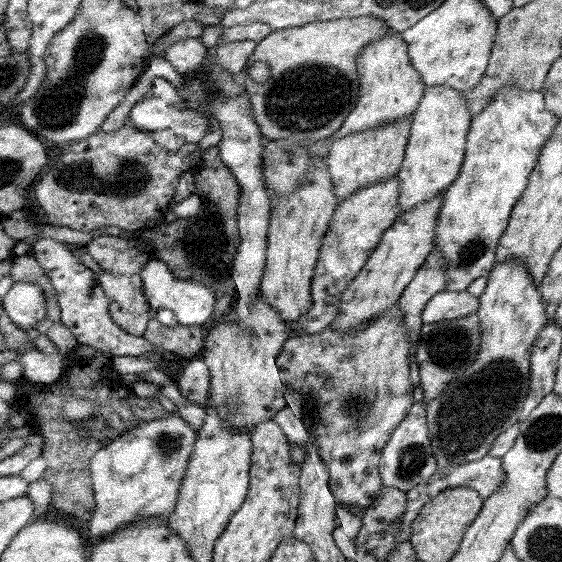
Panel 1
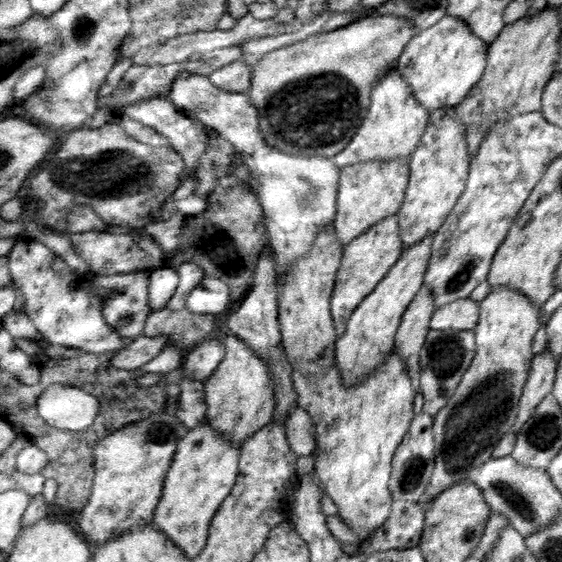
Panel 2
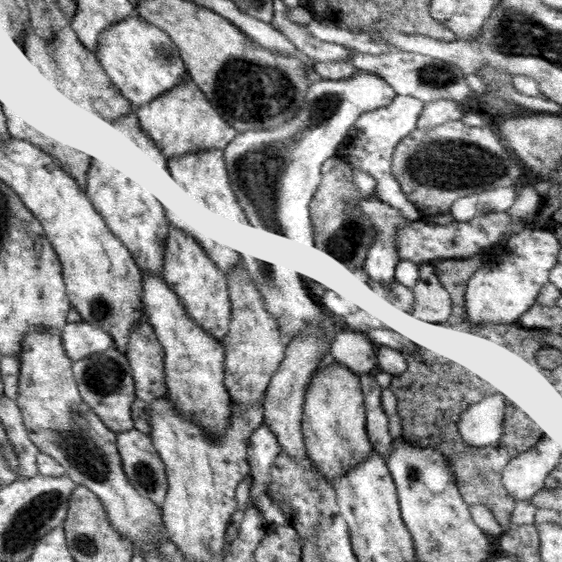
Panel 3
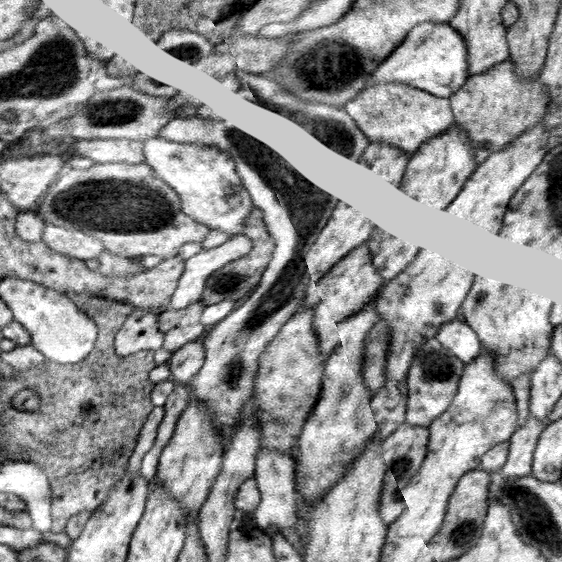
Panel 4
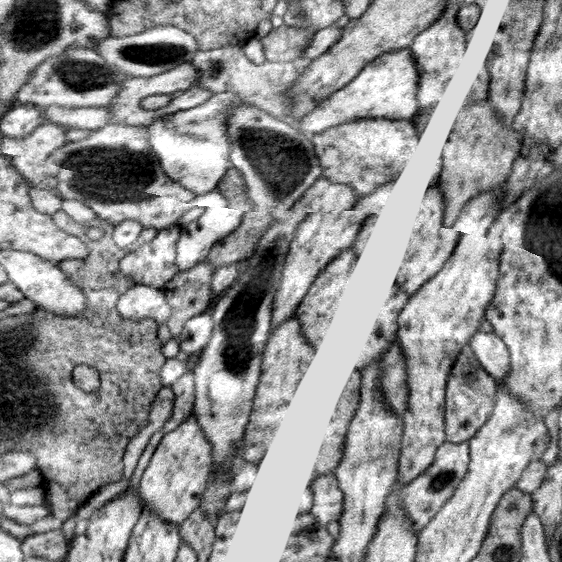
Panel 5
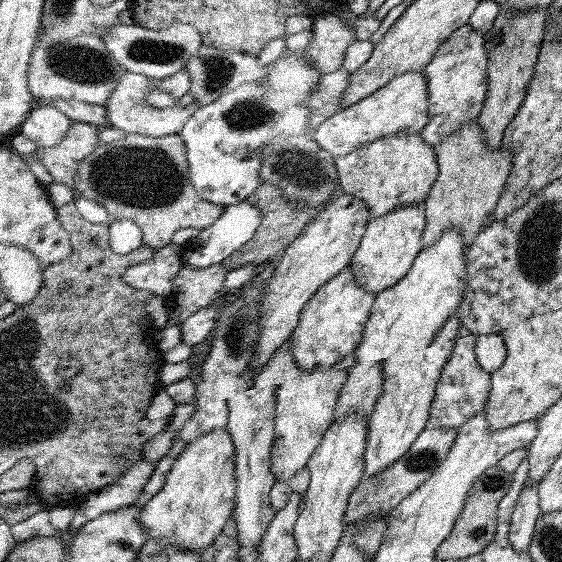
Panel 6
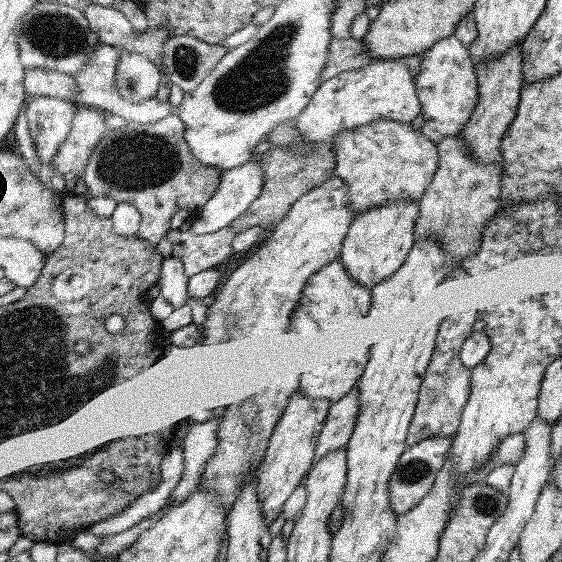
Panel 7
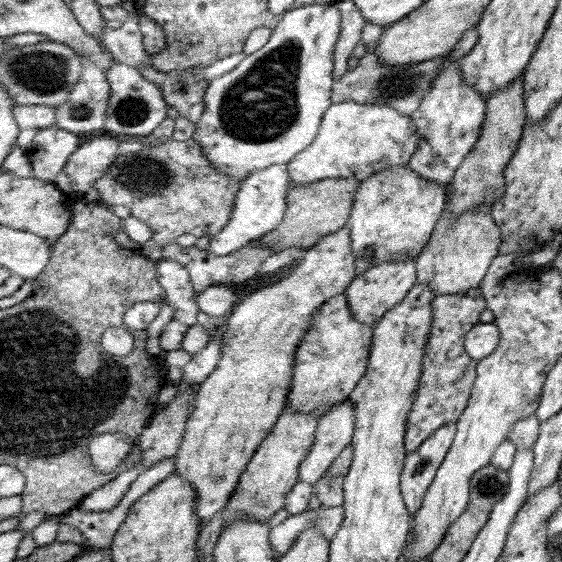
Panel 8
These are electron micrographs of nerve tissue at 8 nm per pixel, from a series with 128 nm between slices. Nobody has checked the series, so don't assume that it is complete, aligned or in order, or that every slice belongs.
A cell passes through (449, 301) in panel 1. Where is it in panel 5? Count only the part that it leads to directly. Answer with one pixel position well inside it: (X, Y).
(493, 353)

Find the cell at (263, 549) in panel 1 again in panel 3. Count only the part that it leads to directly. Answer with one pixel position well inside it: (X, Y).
(305, 502)

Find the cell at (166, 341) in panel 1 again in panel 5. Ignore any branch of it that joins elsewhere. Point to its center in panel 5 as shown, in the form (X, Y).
(190, 293)

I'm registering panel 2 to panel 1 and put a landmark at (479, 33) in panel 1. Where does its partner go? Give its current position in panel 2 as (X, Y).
(479, 44)

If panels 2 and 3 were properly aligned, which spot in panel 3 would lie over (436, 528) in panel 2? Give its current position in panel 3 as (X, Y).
(119, 533)

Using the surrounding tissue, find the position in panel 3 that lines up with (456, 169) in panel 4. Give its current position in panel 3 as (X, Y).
(113, 211)

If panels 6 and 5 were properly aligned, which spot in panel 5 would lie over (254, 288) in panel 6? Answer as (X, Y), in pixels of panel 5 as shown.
(250, 284)

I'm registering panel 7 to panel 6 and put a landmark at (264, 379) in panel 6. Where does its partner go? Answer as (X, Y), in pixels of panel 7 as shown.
(285, 398)

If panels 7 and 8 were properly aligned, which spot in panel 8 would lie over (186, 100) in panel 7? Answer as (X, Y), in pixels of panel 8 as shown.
(193, 122)

